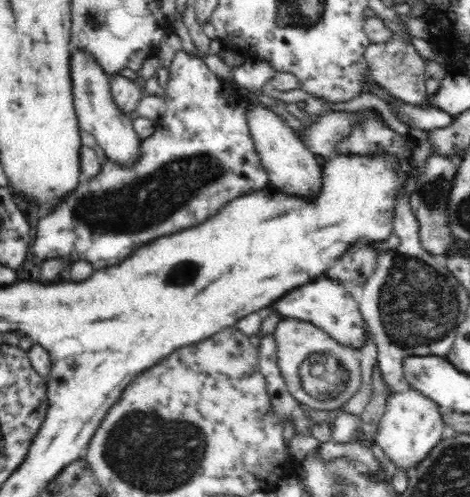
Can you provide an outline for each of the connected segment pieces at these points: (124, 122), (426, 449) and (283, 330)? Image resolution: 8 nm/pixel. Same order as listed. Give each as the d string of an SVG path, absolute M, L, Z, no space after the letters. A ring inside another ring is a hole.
M72 49L70 57L70 76L74 111L79 128L92 133L97 144L104 150L106 158L127 167L137 161L141 138L133 127L133 120L119 108L112 91L110 91L110 75L100 67L96 57L82 49Z
M408 388L404 392L391 392L387 396L385 411L374 440L386 456L396 463L397 470L406 469L410 472L442 441L445 422L438 408L436 402L414 388Z
M281 318L273 336L276 342L277 363L284 381L288 385L288 391L302 404L312 402L312 404L304 404L304 406L312 406L312 410L338 411L361 388L363 382L359 350L341 345L338 341L333 340L325 330L294 318Z

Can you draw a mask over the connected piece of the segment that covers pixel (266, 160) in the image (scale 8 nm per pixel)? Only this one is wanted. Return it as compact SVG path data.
M248 103L246 112L247 125L254 141L255 151L269 178L270 187L296 197L312 197L319 193L322 184L322 167L316 155L296 134L296 131L272 108L262 103Z

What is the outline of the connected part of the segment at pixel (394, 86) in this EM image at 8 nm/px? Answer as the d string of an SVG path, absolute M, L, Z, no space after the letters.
M398 35L382 44L371 43L364 53L367 68L374 77L374 81L384 87L391 95L413 106L428 108L426 98L426 74L424 73L427 60L413 52L412 44L404 42Z

